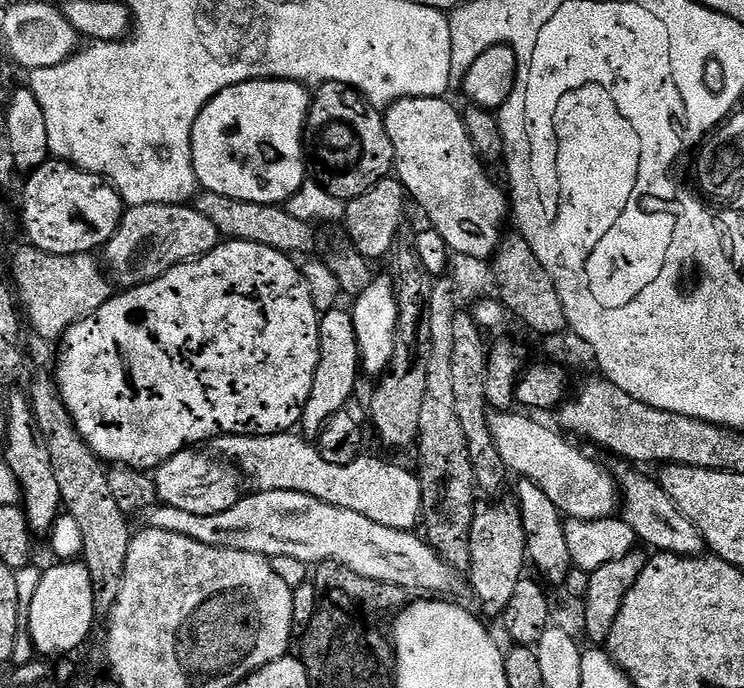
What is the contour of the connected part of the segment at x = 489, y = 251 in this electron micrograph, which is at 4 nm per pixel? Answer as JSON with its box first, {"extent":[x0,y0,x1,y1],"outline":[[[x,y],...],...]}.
{"extent":[383,98,510,261],"outline":[[[402,98],[383,113],[386,134],[394,146],[395,175],[404,185],[405,193],[420,203],[428,215],[427,223],[435,228],[453,253],[468,254],[473,258],[491,261],[505,235],[504,223],[510,220],[510,200],[505,189],[488,177],[489,169],[474,150],[474,142],[464,125],[461,109],[455,108],[448,98]]]}

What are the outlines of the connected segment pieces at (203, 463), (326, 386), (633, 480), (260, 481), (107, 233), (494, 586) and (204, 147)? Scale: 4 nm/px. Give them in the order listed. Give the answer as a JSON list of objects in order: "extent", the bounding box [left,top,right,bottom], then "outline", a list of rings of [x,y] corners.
[{"extent":[155,450,242,514],"outline":[[[185,450],[174,454],[155,469],[156,498],[160,504],[169,504],[189,514],[222,514],[237,504],[242,495],[242,476],[231,463],[215,455],[203,456],[200,450]]]},{"extent":[298,306,362,438],"outline":[[[337,306],[321,315],[318,346],[320,357],[314,382],[310,386],[310,398],[306,398],[306,406],[302,410],[302,418],[298,425],[299,431],[308,438],[319,437],[332,415],[349,407],[348,399],[356,388],[356,379],[361,379],[362,376],[358,334],[354,334],[354,318],[347,307]]]},{"extent":[618,470,706,556],"outline":[[[628,470],[632,472],[624,472],[618,476],[618,488],[622,493],[622,518],[636,532],[637,541],[641,545],[647,546],[649,549],[655,550],[657,553],[669,552],[670,554],[678,554],[679,556],[698,556],[705,551],[706,545],[702,534],[694,526],[694,522],[690,522],[690,518],[686,518],[686,514],[682,514],[682,510],[678,510],[678,506],[674,506],[674,498],[670,498],[670,494],[666,494],[666,490],[662,490],[659,479],[643,476],[643,471]]]},{"extent":[214,432,423,532],"outline":[[[279,432],[273,436],[218,436],[214,441],[215,455],[231,462],[252,483],[253,489],[294,490],[298,494],[310,494],[310,498],[318,498],[330,506],[338,506],[342,510],[354,510],[354,514],[362,514],[370,518],[370,522],[378,522],[378,526],[390,526],[394,530],[407,532],[421,523],[423,513],[423,496],[420,493],[419,478],[415,471],[407,472],[400,464],[391,464],[388,460],[379,460],[376,456],[361,454],[354,462],[346,466],[334,466],[334,462],[326,462],[322,458],[319,447],[308,444],[303,435],[292,432]]]},{"extent":[24,158,126,256],"outline":[[[49,158],[33,172],[27,173],[25,180],[28,180],[24,184],[24,232],[28,235],[27,243],[46,254],[73,256],[83,252],[92,254],[103,249],[118,230],[120,219],[126,211],[124,201],[107,180],[83,172],[75,164],[66,164],[62,160]]]},{"extent":[467,500,529,617],"outline":[[[504,500],[501,504],[477,503],[473,525],[470,526],[470,562],[467,571],[472,574],[472,590],[480,603],[479,611],[485,617],[503,617],[518,582],[525,579],[524,564],[526,568],[529,563],[520,505],[509,500]]]},{"extent":[192,80,309,206],"outline":[[[247,80],[219,92],[198,114],[192,131],[192,161],[199,187],[242,202],[284,206],[306,179],[304,126],[309,103],[309,89],[297,80]]]}]

